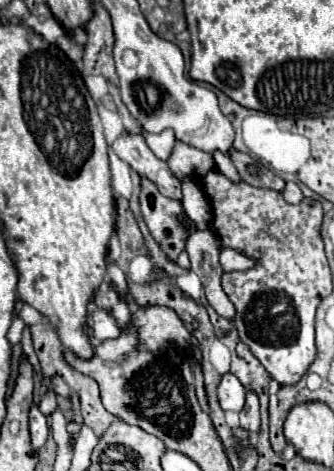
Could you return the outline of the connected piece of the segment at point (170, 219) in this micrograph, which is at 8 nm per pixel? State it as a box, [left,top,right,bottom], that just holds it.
[139,180,191,260]

